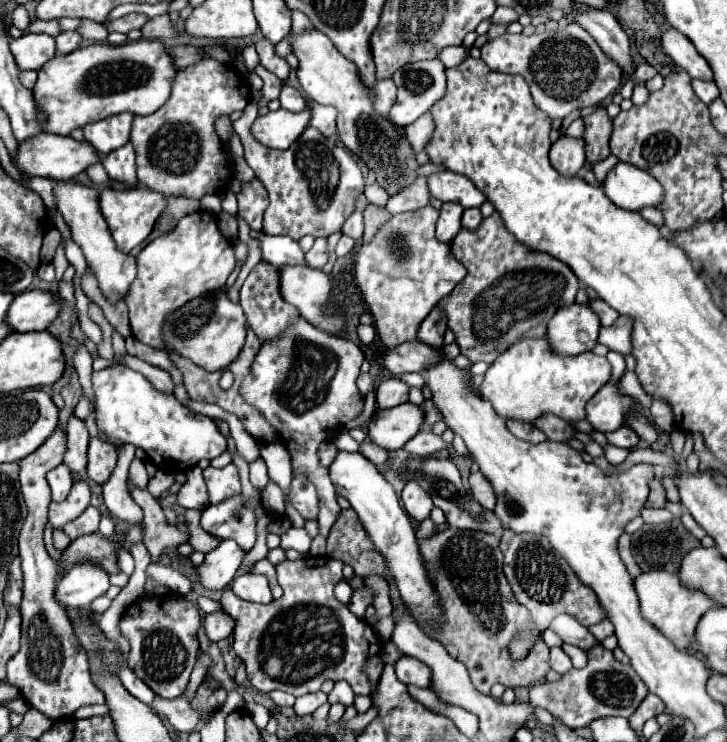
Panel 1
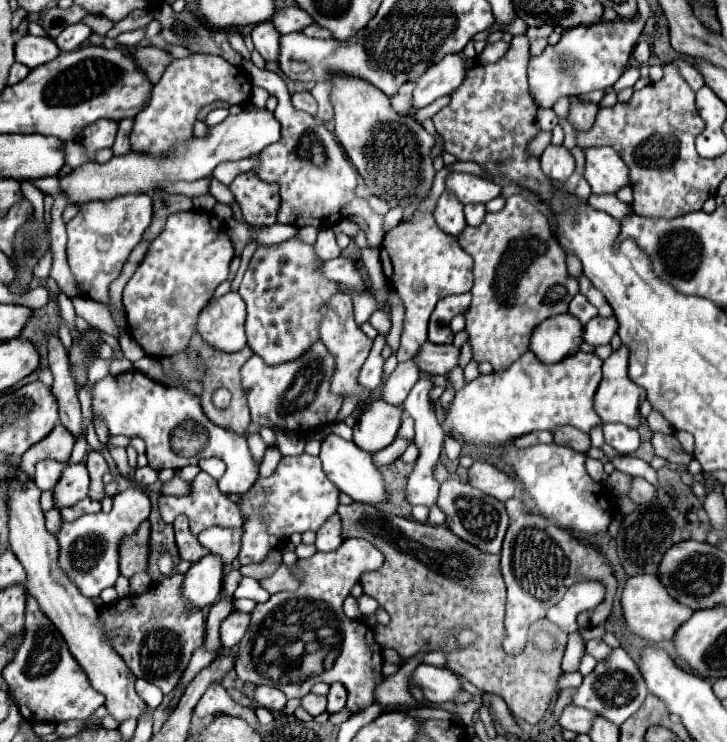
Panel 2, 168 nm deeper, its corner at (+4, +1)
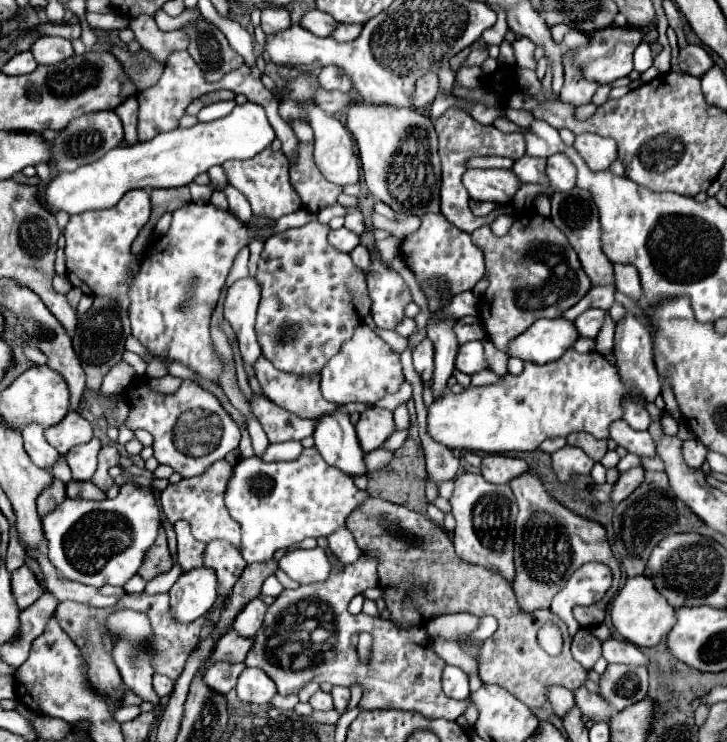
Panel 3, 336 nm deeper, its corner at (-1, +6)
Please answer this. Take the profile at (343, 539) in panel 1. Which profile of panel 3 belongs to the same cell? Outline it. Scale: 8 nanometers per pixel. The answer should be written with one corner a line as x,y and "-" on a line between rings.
368,496
348,516
346,526
362,550
370,550
378,556
380,590
384,592
382,598
390,610
390,622
396,626
424,626
436,616
454,612
468,612
474,616
492,614
498,620
498,630
480,648
480,678
484,684
502,686
530,710
538,710
548,700
546,690
550,686
576,690
586,680
586,670
570,654
572,638
568,632
564,634
560,656
548,656
536,640
540,624
548,618
558,618
550,610
522,616
510,582
494,570
464,562
456,554
448,532
430,518
382,498

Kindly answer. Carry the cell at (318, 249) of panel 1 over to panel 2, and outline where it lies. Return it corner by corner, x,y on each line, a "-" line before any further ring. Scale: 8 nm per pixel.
321,229
319,231
317,243
315,243
315,251
323,261
329,261
329,259
335,259
335,257
341,255
341,249
339,249
339,245
335,241
333,229

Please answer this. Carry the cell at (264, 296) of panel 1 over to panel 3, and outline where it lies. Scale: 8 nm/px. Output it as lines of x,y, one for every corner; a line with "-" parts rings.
318,220
308,222
302,228
292,228
280,234
274,234
264,242
264,250
258,260
256,282
260,284
262,298
258,304
256,318
256,334
262,348
262,354
284,372
292,374
316,374
324,368
324,364
338,352
344,340
348,340
354,328
364,320
370,312
370,298
366,290
366,280
362,280
362,272
354,268
350,254
342,254
332,248
326,240
328,226

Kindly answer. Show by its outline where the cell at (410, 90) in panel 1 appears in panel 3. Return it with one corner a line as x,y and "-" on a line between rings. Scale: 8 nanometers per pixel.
486,44
480,48
480,50
472,50
468,54
468,58
460,64
460,68
470,68
470,66
482,66
482,62
488,58
488,50
486,50

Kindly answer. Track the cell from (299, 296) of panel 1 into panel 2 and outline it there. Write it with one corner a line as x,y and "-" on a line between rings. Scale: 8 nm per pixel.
347,293
333,295
331,301
327,303
327,307
323,309
323,313
325,313
325,319
321,321
321,341
325,343
329,353
333,353
333,357
335,357
335,373
333,373
333,381
331,381
331,391
337,397
353,395
359,403
365,403
371,397
371,389
361,387
357,377
359,377
359,371
361,371
365,359
369,357
373,341
369,337
365,337
365,333
357,327
355,319
353,319
353,303

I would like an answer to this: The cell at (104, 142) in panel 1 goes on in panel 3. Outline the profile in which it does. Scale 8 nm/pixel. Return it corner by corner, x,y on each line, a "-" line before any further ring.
106,110
106,112
82,116
70,122
68,128
58,132
58,138
52,142
52,162
58,166
60,172
70,172
70,170
76,170
78,166
100,160
108,150
116,148
122,140
124,140
122,122
118,120
116,112

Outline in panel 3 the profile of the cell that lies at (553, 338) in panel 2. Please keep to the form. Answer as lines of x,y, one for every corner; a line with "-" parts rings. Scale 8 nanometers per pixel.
566,318
554,320
536,320
514,344
510,344
510,356
520,360
532,360
536,364
546,364
558,360
574,342
578,340
578,332
574,324

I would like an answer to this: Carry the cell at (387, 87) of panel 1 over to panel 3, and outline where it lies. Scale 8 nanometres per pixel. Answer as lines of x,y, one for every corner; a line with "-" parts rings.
436,72
426,74
424,78
420,78
420,80
416,82
416,88
414,88
412,94
414,94
414,96
412,96
410,100
412,100
412,108
414,108
414,110
422,110
422,108
426,108
428,104
432,104
432,100
434,100
436,94
438,94
438,76
436,76

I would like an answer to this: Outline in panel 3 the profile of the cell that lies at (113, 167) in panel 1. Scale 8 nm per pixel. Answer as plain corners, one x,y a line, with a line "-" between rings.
130,98
130,100
124,100
116,110
114,110
122,124
124,124
124,140
128,146
134,146
138,142
136,138
136,122
138,122
138,102
136,98

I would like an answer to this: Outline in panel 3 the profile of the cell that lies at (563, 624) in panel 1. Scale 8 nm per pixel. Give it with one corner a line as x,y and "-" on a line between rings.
608,638
602,642
602,656
606,658
606,662
616,664
632,664
632,666
648,664
648,658
638,650
638,646
618,638

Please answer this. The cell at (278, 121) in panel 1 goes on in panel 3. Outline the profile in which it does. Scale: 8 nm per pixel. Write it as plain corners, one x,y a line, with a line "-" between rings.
238,104
228,116
200,122
192,128
176,128
162,132
148,142
134,146
118,146
110,150
102,160
76,168
74,172
60,172
44,190
46,208
78,214
86,210
112,208
118,200
134,188
178,188
190,184
198,174
208,172
216,164
226,160
248,160
268,148
276,138
266,112
260,104

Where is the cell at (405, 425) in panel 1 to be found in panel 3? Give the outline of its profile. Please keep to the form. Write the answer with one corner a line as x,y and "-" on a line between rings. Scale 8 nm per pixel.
378,406
366,408
360,414
356,432
358,432
358,440
360,440
364,452
372,452
374,448
380,448
390,438
390,434
396,432
392,412
378,408

